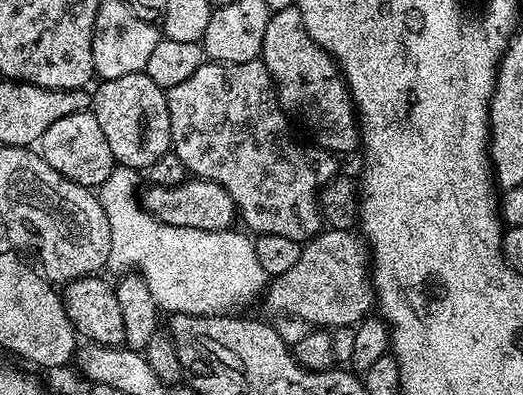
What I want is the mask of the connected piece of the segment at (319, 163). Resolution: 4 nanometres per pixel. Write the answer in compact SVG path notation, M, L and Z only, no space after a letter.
M260 58L243 61L242 63L215 63L205 61L201 67L195 69L191 77L169 88L167 91L167 109L171 113L171 141L173 142L171 151L178 155L179 160L182 161L190 176L198 179L206 179L215 185L223 185L223 189L227 189L227 193L231 193L231 197L237 206L240 222L245 222L250 227L248 230L254 236L274 235L275 237L291 237L291 241L304 244L306 241L321 234L323 220L321 217L319 196L322 187L326 183L338 178L338 156L332 151L326 151L324 147L318 145L316 142L313 142L314 144L300 143L293 136L293 131L289 128L289 122L291 122L290 116L281 107L281 102L277 96L277 85L274 83L271 73L267 69L267 65L261 62Z

